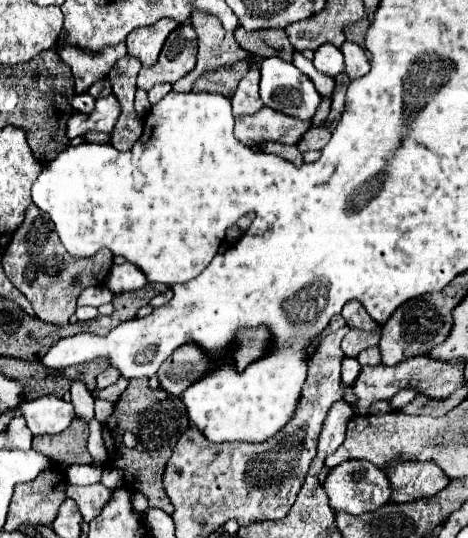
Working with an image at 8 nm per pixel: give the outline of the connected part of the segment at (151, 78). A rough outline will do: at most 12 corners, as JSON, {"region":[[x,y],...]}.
{"region":[[180,25],[160,59],[142,67],[138,89],[176,83],[196,65],[196,33]]}

